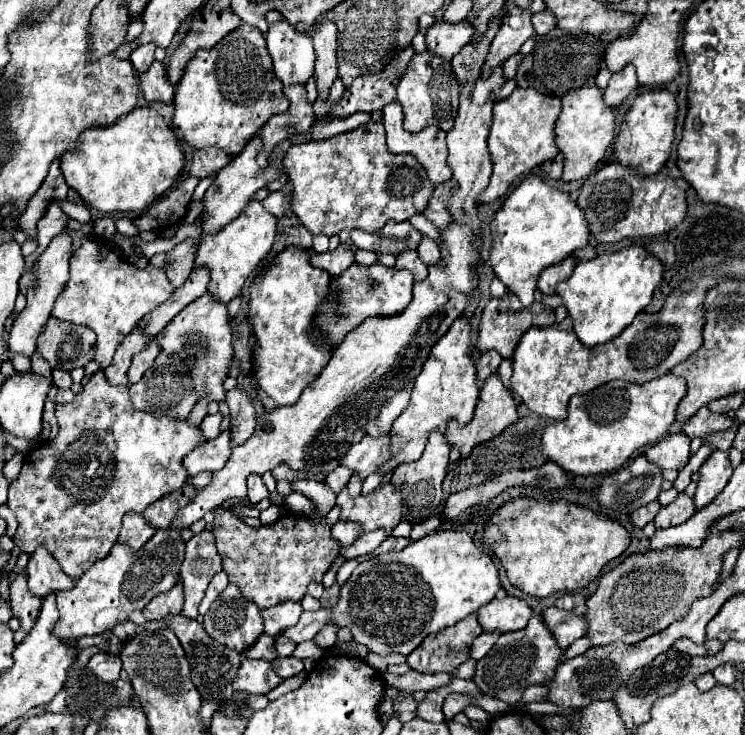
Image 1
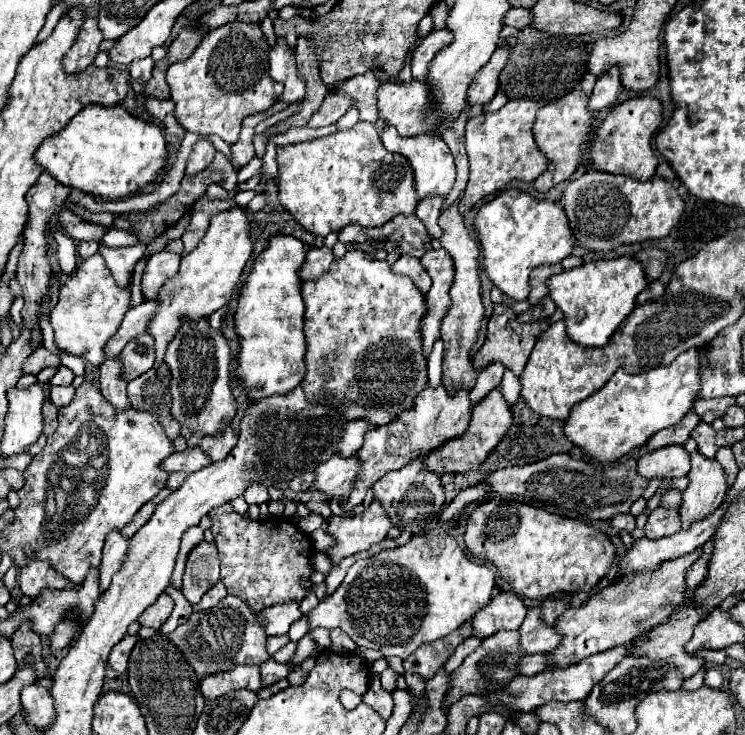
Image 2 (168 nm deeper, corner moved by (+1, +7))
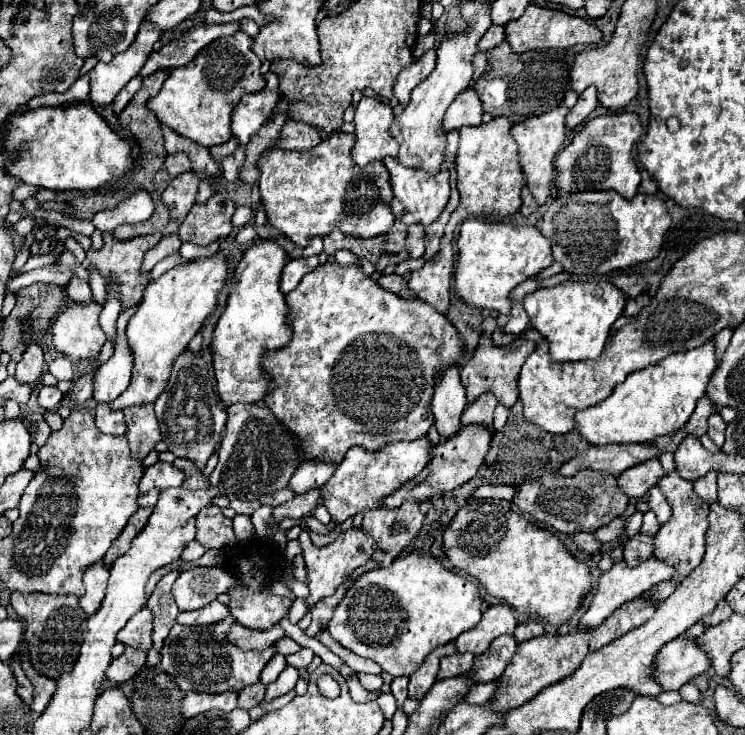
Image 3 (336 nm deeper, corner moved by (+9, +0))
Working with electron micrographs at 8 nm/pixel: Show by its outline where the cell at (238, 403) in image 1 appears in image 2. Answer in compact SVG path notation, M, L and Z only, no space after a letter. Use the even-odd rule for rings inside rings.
M226 428L218 438L210 438L210 436L204 436L198 444L198 448L202 448L206 452L206 456L212 460L212 462L220 462L228 456L230 448L236 444L238 436L230 432L230 428Z

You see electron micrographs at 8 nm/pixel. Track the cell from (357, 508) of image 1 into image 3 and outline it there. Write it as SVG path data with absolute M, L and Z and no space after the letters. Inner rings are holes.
M350 527L348 531L344 531L342 535L338 535L332 543L324 545L324 547L316 547L310 541L308 533L300 533L300 545L302 545L302 555L308 567L308 587L310 587L310 597L306 599L308 607L312 607L316 601L320 601L326 595L332 595L336 591L336 587L344 581L344 577L348 573L352 573L356 567L364 565L374 551L374 543L372 543L372 535L368 535L364 529L356 529Z

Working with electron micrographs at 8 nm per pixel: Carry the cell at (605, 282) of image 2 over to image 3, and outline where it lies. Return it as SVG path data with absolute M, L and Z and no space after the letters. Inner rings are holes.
M566 281L556 287L538 289L524 297L524 309L530 315L530 327L540 331L550 343L552 361L598 359L604 351L610 327L622 315L626 295L610 281Z

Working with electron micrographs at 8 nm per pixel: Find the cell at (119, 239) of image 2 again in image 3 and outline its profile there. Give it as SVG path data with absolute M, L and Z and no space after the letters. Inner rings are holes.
M94 265L88 267L88 275L90 275L93 299L104 305L104 299L106 299L106 279L102 277L102 273Z

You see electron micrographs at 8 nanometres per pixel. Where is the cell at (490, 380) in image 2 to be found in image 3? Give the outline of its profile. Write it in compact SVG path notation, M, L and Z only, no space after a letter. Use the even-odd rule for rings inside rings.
M492 393L480 395L480 399L476 399L472 405L468 405L464 409L464 413L462 413L462 425L480 423L480 425L488 425L492 429L494 407L496 407L496 397Z

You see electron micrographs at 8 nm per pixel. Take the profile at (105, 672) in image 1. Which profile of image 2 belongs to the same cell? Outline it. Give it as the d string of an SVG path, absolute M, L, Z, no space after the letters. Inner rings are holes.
M126 636L124 640L120 640L120 642L112 648L112 652L110 652L108 666L110 666L112 670L116 670L118 674L126 672L126 668L128 668L128 656L130 656L130 652L132 652L132 648L136 646L138 640L140 640L138 636Z

